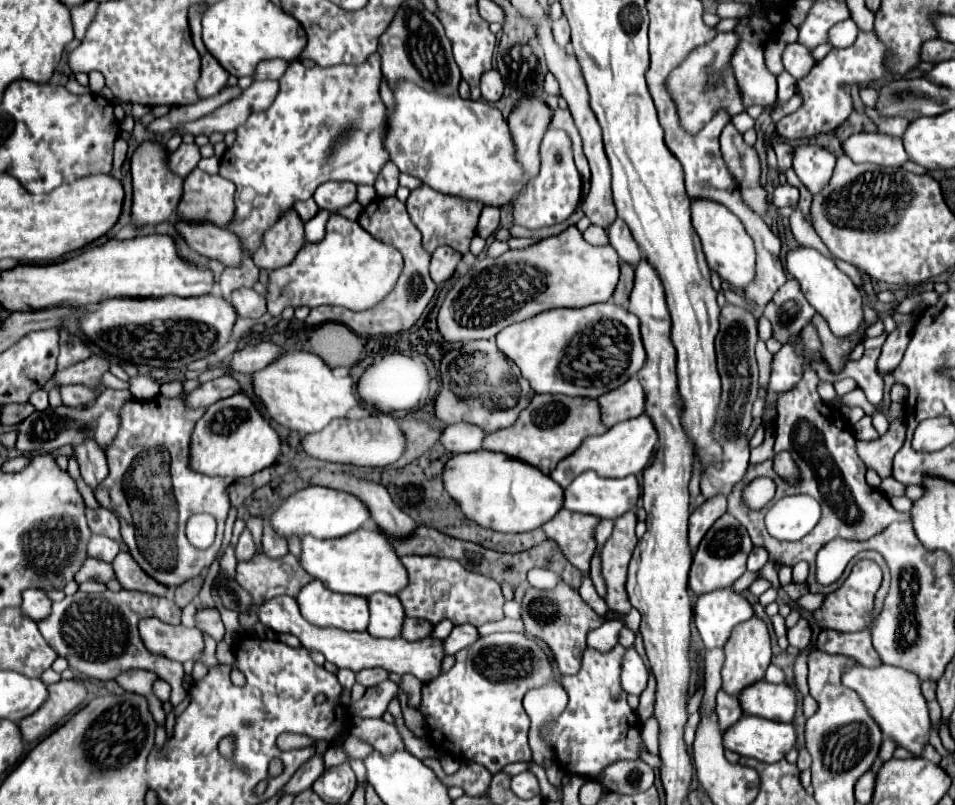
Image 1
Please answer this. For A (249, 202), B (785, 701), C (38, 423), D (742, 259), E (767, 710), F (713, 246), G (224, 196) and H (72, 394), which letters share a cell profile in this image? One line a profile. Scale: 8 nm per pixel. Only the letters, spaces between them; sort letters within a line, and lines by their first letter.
A
B E
C
D F
G
H

